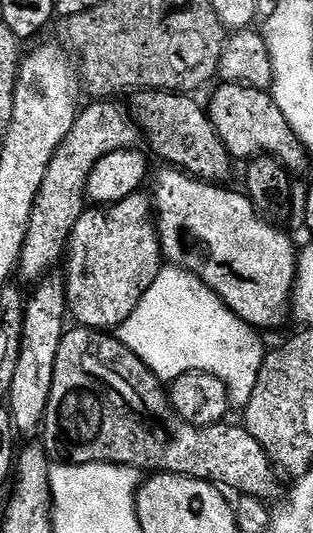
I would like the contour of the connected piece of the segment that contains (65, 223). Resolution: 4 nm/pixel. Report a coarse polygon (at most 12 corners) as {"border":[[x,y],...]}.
{"border":[[110,99],[83,108],[40,183],[17,276],[59,264],[92,167],[140,130]]}

